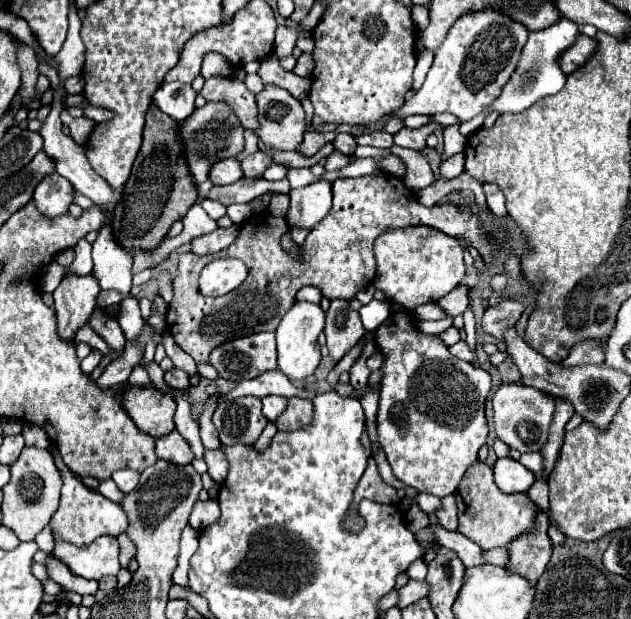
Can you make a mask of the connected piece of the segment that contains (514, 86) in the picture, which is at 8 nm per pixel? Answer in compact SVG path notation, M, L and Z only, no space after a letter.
M558 20L554 26L550 26L546 30L530 32L528 42L522 50L522 62L518 62L518 70L514 72L514 78L510 78L506 88L502 88L502 94L498 96L498 102L494 102L494 106L490 106L490 110L486 110L486 114L478 114L470 122L464 122L464 136L478 130L482 126L484 118L492 110L496 110L498 114L520 114L522 110L532 106L536 100L560 92L562 86L566 84L566 74L562 74L562 70L558 66L558 58L568 46L574 44L576 36L578 36L578 26L570 20Z

